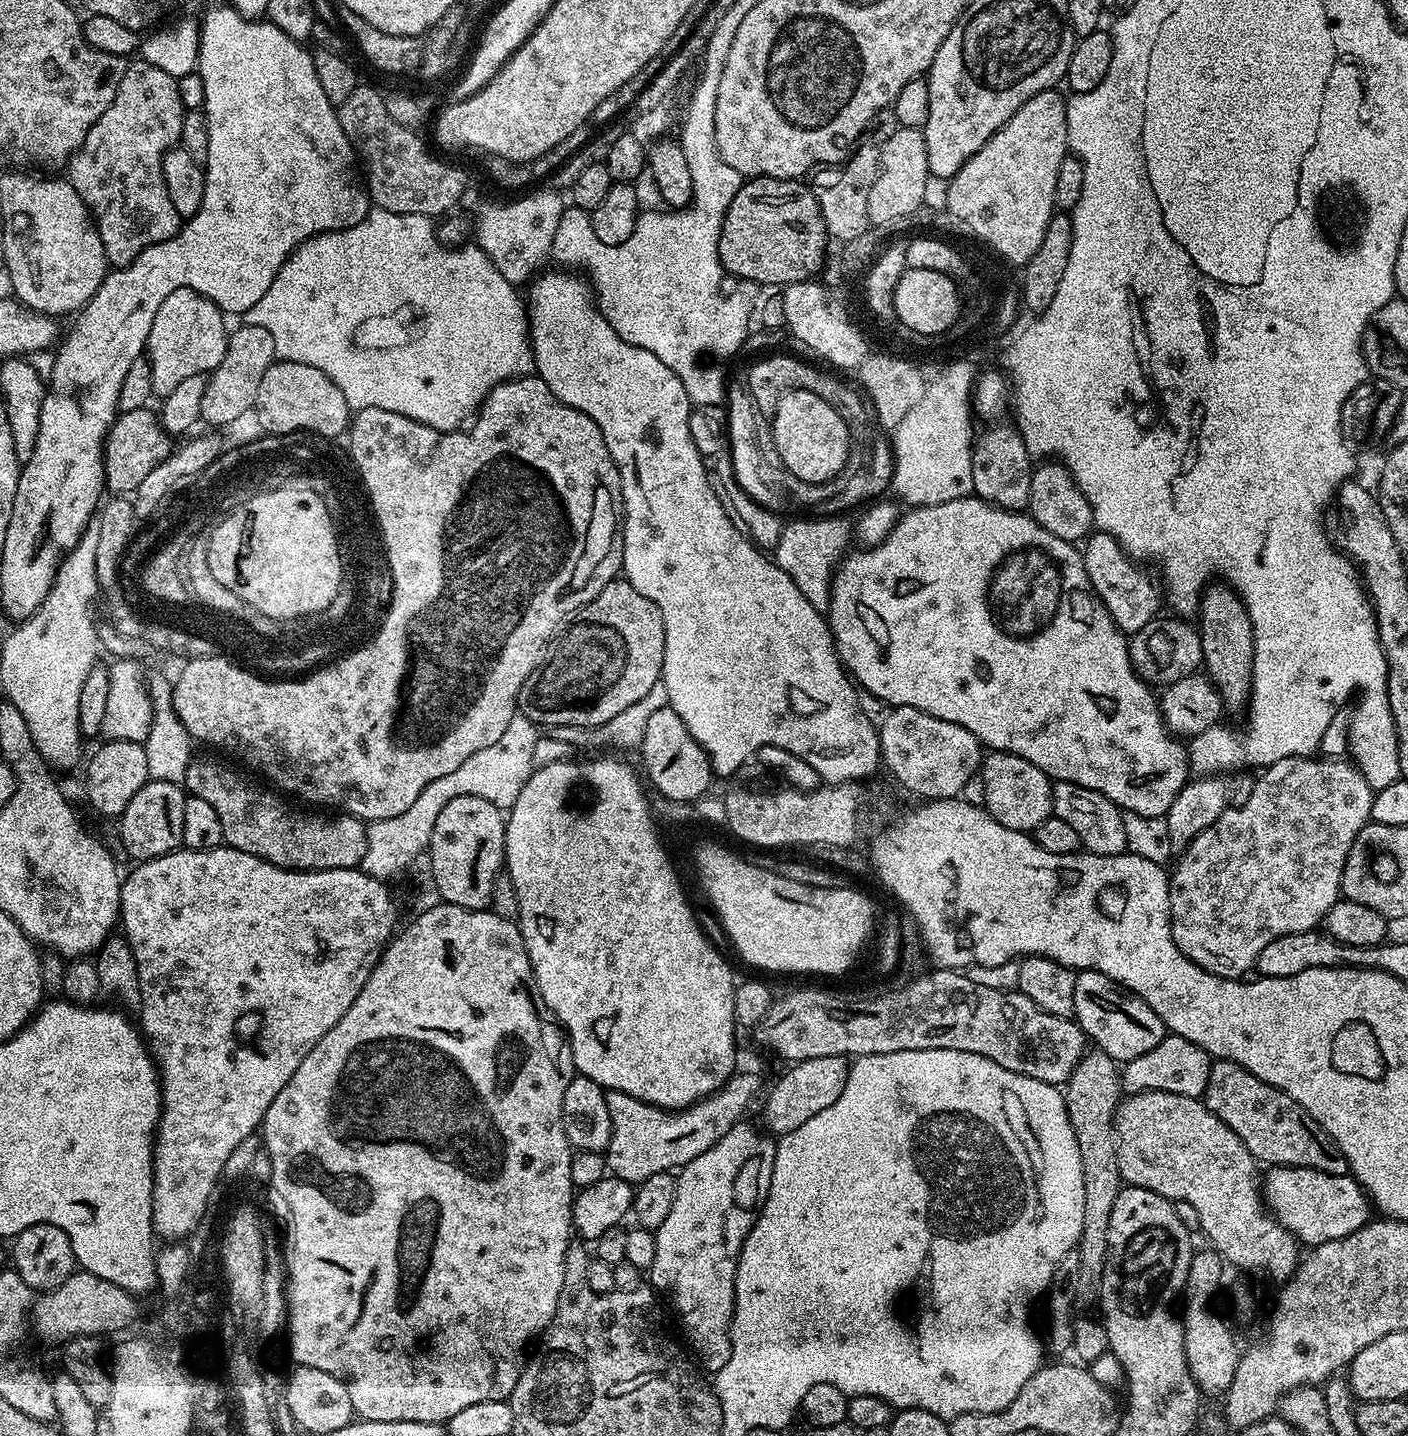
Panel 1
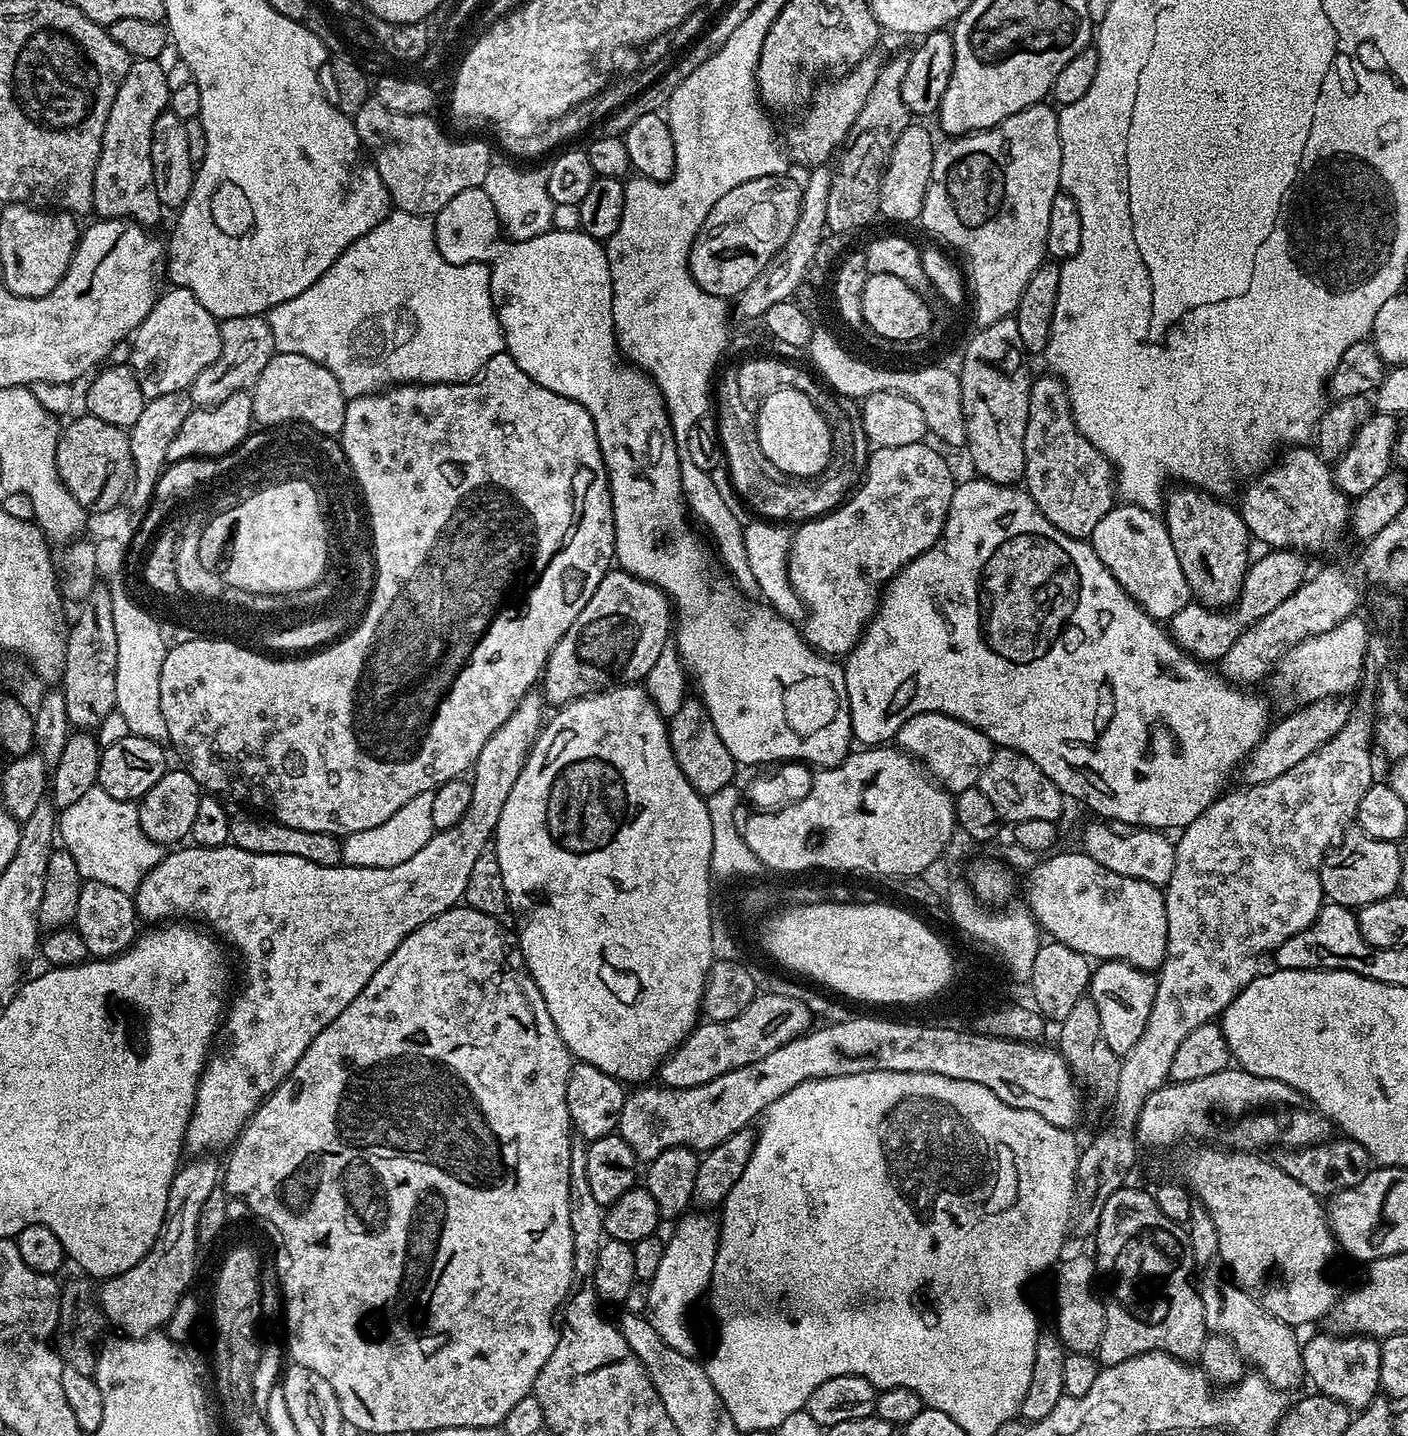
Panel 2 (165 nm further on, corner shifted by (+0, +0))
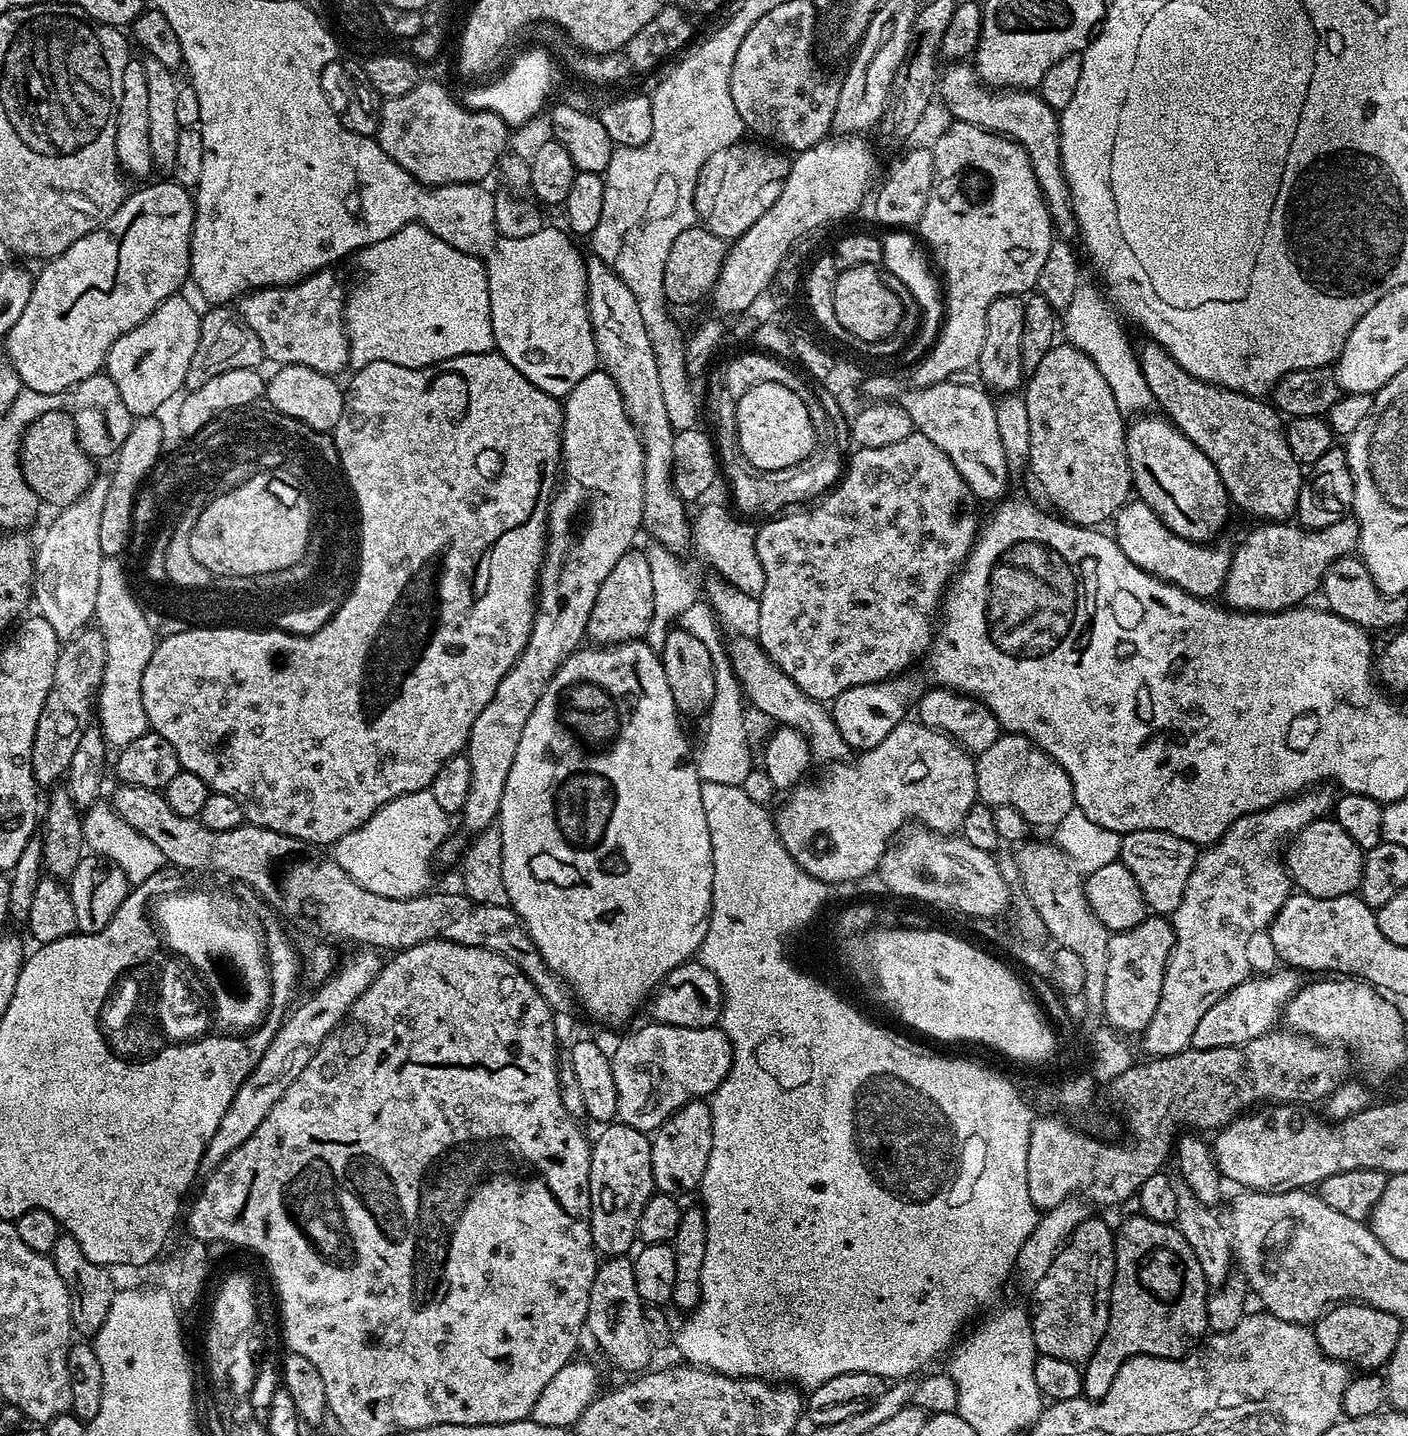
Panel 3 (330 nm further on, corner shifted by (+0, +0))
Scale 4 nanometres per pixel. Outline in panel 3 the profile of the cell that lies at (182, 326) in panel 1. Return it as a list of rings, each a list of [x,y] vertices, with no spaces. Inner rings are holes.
[[[177,294],[166,298],[134,330],[126,330],[110,346],[106,375],[118,386],[118,394],[122,394],[122,402],[133,418],[156,416],[159,408],[184,388],[186,370],[190,370],[194,350],[198,350],[200,317],[184,294]]]

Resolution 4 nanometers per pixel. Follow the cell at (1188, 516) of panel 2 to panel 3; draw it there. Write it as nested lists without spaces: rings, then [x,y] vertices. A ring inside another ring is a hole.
[[[1144,414],[1127,425],[1126,454],[1135,495],[1171,532],[1191,544],[1215,541],[1228,520],[1230,501],[1213,462],[1163,415]]]

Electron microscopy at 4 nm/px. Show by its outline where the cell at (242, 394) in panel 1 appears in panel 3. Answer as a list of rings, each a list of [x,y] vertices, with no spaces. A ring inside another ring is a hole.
[[[212,306],[200,317],[200,337],[198,350],[194,350],[194,358],[190,361],[190,370],[186,370],[184,388],[193,392],[198,386],[210,382],[210,378],[218,374],[226,374],[226,370],[259,369],[266,357],[262,350],[262,342],[258,342],[258,334],[250,330],[243,316],[228,306]]]

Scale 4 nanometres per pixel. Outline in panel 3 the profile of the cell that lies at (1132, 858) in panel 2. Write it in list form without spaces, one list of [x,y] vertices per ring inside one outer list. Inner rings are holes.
[[[1138,830],[1123,833],[1119,863],[1124,864],[1130,874],[1134,874],[1134,882],[1138,882],[1142,890],[1145,905],[1153,913],[1170,914],[1182,902],[1182,894],[1186,890],[1186,882],[1196,864],[1197,855],[1197,845],[1174,834],[1158,830]]]

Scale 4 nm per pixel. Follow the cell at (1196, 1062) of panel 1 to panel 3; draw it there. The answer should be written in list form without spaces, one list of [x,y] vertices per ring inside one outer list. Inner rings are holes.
[[[1287,966],[1277,969],[1277,972],[1272,972],[1261,980],[1244,980],[1234,986],[1230,994],[1218,998],[1218,1002],[1214,1002],[1214,1006],[1210,1006],[1210,1010],[1206,1010],[1206,1015],[1198,1021],[1198,1027],[1192,1035],[1191,1047],[1198,1050],[1218,1050],[1226,1046],[1242,1046],[1273,1031],[1279,1018],[1281,1021],[1282,1010],[1287,1009],[1292,995],[1302,983],[1301,973],[1297,969]]]

